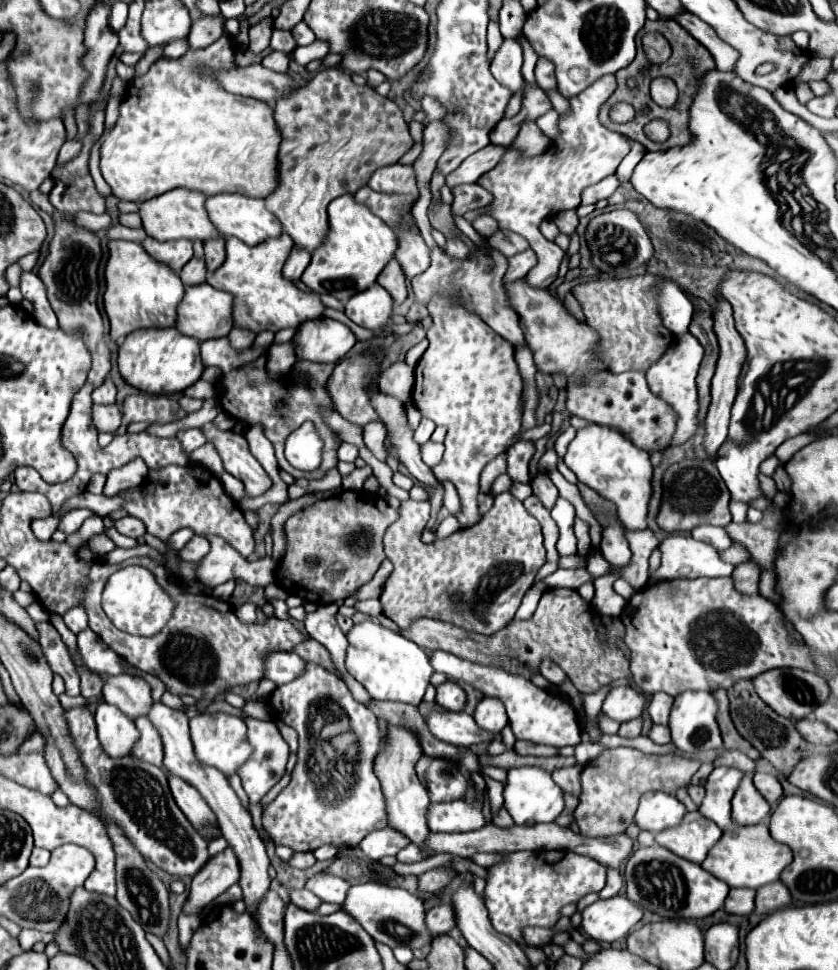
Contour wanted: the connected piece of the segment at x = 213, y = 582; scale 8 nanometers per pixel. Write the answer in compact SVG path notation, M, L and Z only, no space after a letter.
M209 537L209 541L211 541L211 551L201 559L201 565L197 569L197 579L203 586L214 588L231 579L231 563L245 563L245 559L229 543L225 543L223 539Z

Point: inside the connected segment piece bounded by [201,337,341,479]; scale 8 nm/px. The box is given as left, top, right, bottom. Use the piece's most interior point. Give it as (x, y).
(253, 398)

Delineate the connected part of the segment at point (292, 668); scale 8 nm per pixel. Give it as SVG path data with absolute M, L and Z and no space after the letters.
M293 651L265 653L263 665L265 665L265 679L271 679L277 685L289 683L305 671L305 661Z

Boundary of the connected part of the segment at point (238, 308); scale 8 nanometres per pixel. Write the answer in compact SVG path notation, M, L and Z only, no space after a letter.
M287 233L255 247L245 245L237 237L227 237L225 243L227 243L227 259L213 275L207 277L207 283L215 289L229 291L231 295L235 295L233 303L235 327L245 327L255 333L265 329L279 331L321 317L325 305L319 301L319 295L297 289L281 275L281 269L289 259L289 251L293 249L293 241Z

